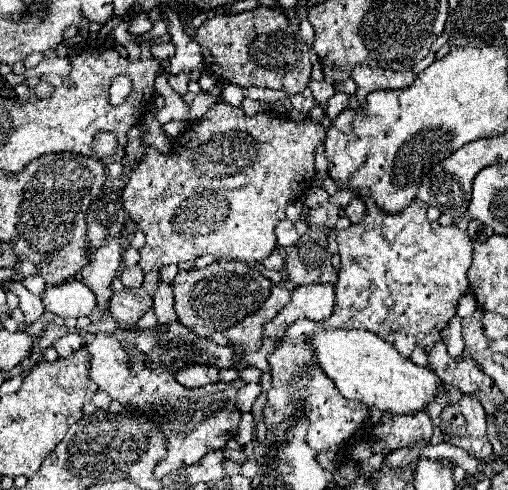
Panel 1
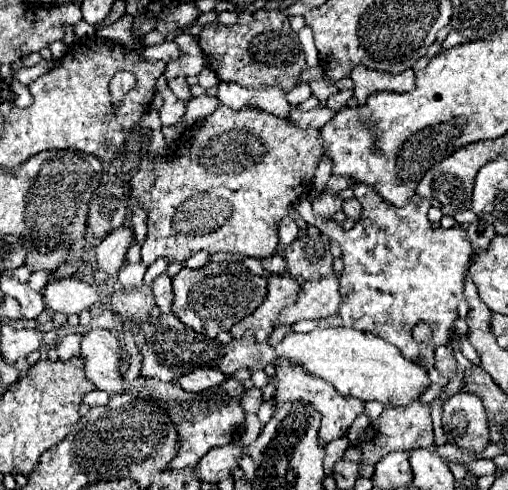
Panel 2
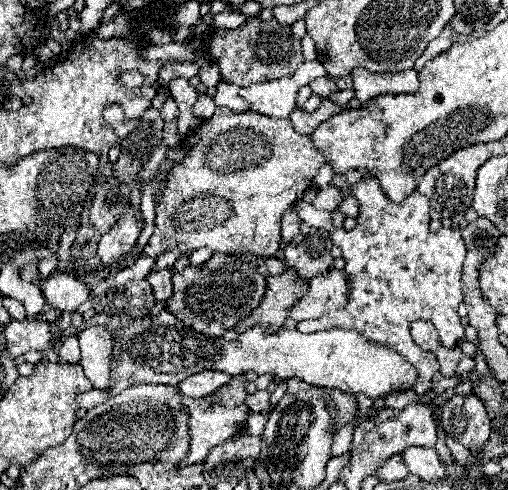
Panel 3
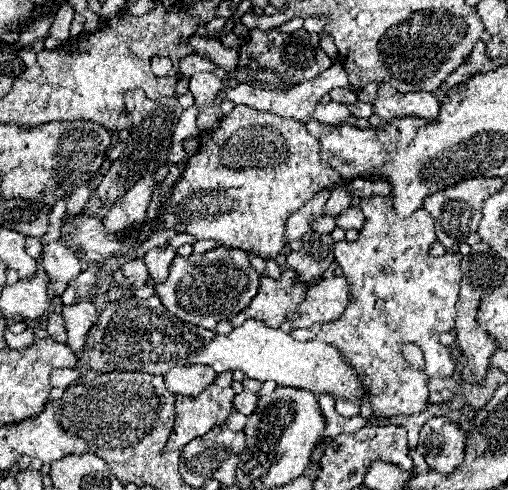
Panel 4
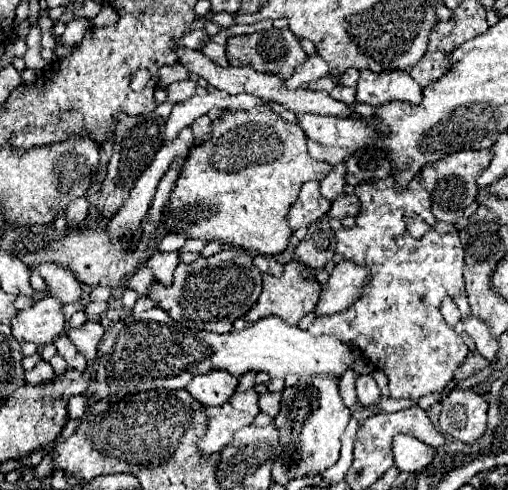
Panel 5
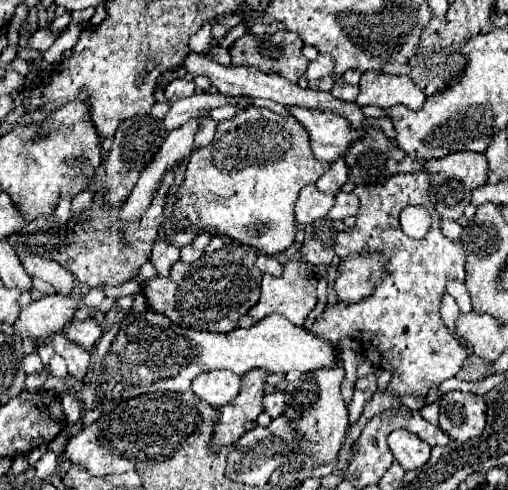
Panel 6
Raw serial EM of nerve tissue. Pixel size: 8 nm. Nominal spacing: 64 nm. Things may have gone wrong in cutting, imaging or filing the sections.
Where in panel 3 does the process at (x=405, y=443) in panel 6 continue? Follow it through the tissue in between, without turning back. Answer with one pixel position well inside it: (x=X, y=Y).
(x=425, y=462)

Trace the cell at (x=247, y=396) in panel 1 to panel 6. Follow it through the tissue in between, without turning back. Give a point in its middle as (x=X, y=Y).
(x=274, y=404)

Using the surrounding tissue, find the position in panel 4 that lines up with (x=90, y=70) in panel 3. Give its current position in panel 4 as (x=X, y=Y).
(x=114, y=50)

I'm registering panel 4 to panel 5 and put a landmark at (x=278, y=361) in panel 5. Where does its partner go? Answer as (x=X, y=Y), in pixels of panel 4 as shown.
(x=263, y=363)

